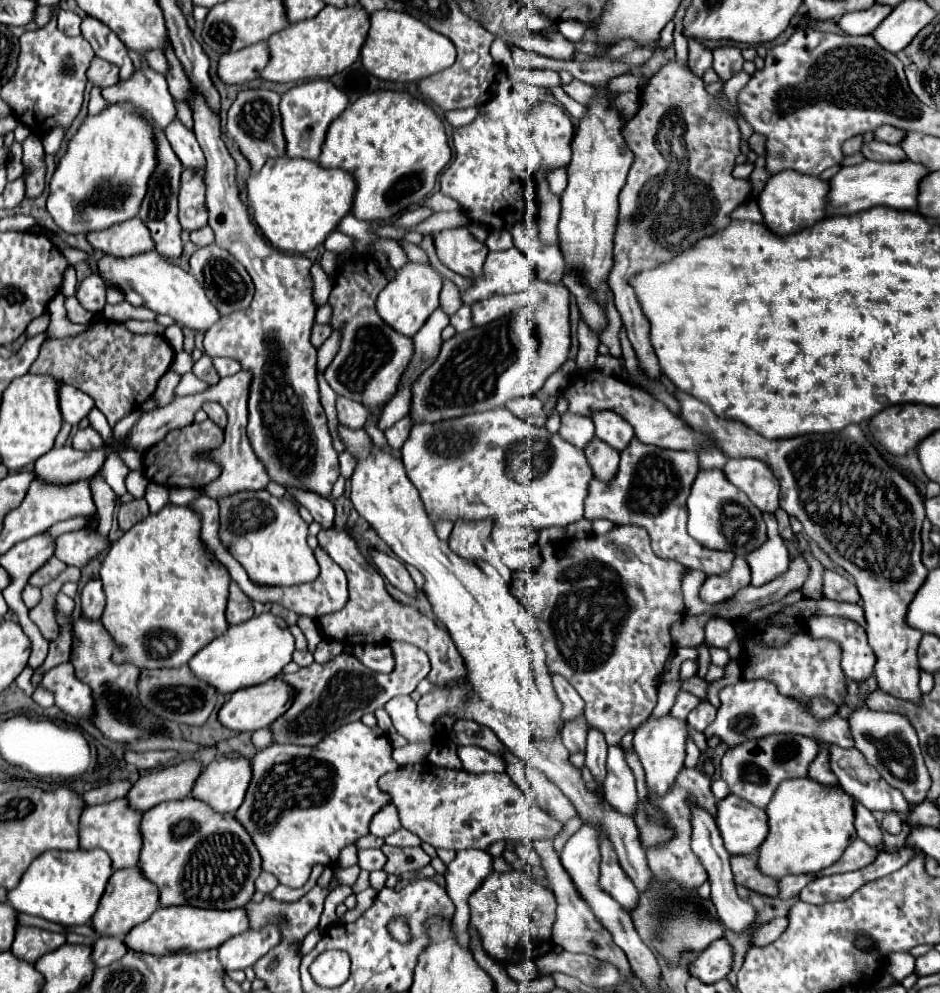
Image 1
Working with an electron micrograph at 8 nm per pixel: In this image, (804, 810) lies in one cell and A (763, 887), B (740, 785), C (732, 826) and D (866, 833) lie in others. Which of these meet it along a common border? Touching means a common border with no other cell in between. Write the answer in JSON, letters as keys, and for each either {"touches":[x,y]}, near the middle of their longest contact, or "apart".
{"A":{"touches":[762,871]},"B":{"touches":[780,783]},"C":{"touches":[768,829]},"D":{"touches":[854,820]}}

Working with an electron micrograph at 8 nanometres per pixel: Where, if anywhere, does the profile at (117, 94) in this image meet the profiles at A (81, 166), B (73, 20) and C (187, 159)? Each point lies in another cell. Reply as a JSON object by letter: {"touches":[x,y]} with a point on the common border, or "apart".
{"A":{"touches":[137,107]},"B":"apart","C":{"touches":[170,123]}}

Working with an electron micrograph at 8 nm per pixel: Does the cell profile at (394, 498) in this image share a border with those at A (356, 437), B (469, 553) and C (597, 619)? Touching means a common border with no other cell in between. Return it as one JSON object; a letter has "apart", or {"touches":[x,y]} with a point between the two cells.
{"A":{"touches":[366,453]},"B":{"touches":[458,555]},"C":{"touches":[538,625]}}

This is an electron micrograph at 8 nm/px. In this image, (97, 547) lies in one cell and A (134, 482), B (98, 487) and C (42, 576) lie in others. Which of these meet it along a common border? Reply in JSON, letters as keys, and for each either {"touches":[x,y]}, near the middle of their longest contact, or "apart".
{"A":"apart","B":{"touches":[101,532]},"C":{"touches":[60,560]}}

